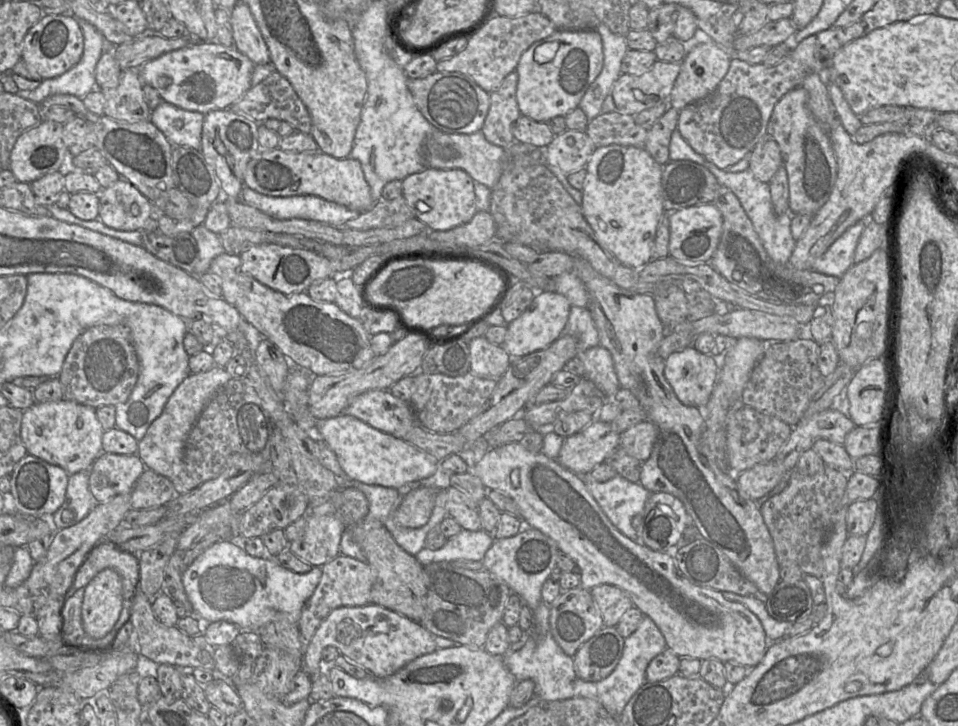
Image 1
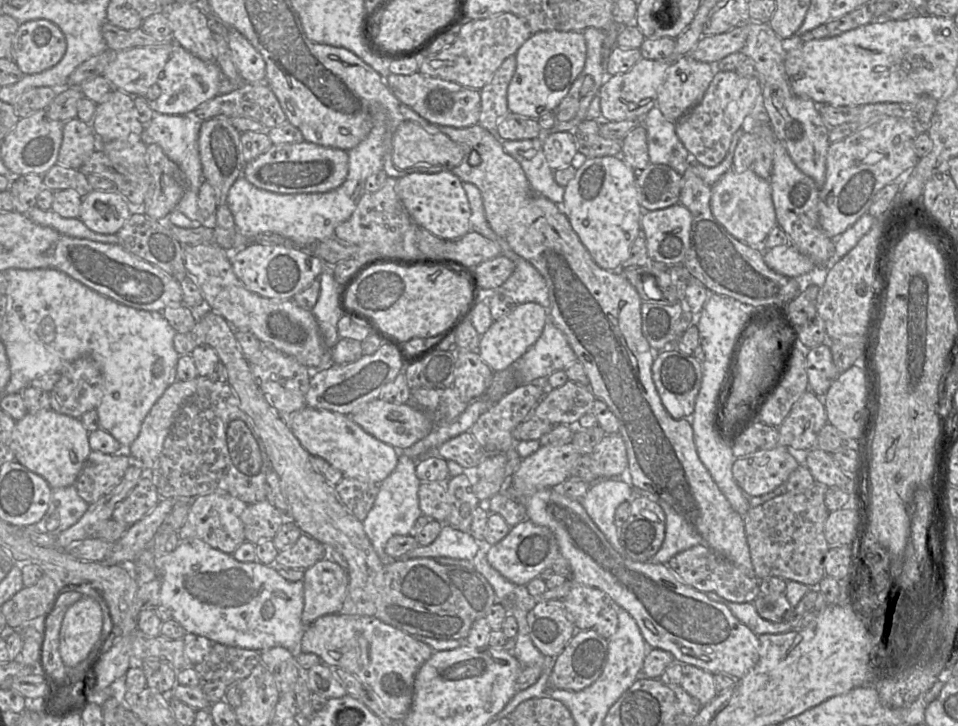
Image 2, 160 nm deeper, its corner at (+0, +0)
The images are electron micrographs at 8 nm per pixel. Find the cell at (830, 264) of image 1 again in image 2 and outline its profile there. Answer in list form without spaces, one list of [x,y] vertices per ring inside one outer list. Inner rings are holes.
[[[776,246],[763,251],[766,265],[785,276],[796,278],[812,271],[816,264],[801,254],[794,246]]]

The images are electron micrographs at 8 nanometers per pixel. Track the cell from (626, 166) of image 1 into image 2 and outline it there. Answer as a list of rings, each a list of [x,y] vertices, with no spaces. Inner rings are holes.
[[[620,156],[591,158],[577,169],[574,178],[564,187],[562,210],[593,260],[605,270],[621,270],[622,263],[629,258],[633,242],[643,234],[640,221],[644,211],[638,200],[636,174]]]

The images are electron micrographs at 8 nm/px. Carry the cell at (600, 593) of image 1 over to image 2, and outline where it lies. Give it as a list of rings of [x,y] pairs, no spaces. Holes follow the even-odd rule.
[[[578,584],[562,600],[578,631],[592,629],[601,611],[612,603],[612,598],[602,590]]]

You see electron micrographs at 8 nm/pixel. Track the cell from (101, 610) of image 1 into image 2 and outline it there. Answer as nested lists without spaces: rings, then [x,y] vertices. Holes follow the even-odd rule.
[[[83,596],[65,613],[59,634],[59,653],[65,666],[82,662],[99,640],[103,614],[99,603]]]

